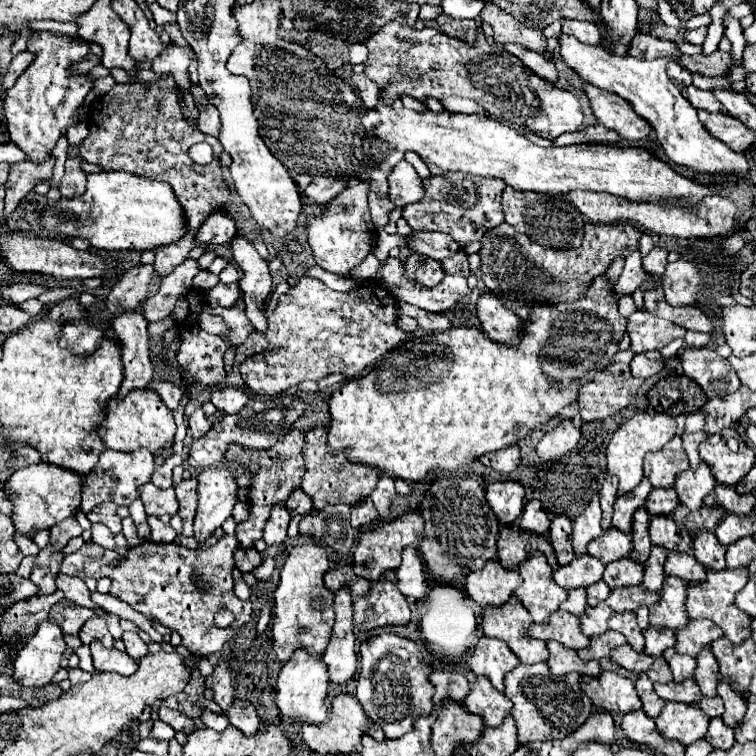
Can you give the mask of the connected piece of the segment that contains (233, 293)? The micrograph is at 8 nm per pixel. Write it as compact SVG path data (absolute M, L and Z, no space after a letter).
M218 282L218 284L206 294L206 300L208 300L208 304L232 306L238 296L240 296L240 286L238 286L238 282L234 282L234 284L222 284L222 282Z

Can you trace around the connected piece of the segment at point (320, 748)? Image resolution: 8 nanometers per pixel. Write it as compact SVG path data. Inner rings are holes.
M342 692L332 700L332 712L330 712L330 720L326 724L322 724L322 726L302 724L302 736L304 736L306 744L318 754L350 754L360 746L360 736L364 732L376 740L384 740L382 728L376 726L372 720L368 720L368 714L364 712L362 704L356 700L354 694L348 694L348 692Z

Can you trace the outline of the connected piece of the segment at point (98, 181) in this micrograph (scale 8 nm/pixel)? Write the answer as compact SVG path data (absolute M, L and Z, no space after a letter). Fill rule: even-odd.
M98 172L88 174L88 186L82 196L76 198L60 198L52 206L40 212L40 226L46 232L54 232L64 238L84 238L92 248L98 250L152 250L162 244L172 244L186 232L184 216L180 212L180 204L176 202L174 190L166 182L134 176L128 172Z

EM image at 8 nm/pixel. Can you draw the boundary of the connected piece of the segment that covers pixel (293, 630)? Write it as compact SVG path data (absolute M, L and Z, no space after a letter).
M306 542L302 546L294 546L286 558L286 564L280 572L280 584L274 592L274 626L272 626L272 640L276 658L280 662L290 660L296 648L306 648L312 654L322 654L330 632L334 626L334 610L332 600L334 592L324 588L324 574L330 568L330 560L326 548L316 542Z

